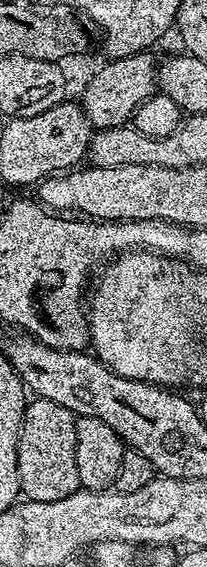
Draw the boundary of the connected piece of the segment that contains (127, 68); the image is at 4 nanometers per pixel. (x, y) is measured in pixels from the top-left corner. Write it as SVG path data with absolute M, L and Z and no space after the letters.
M144 52L142 54L130 54L124 58L113 58L104 61L104 66L92 76L83 90L81 105L83 114L87 117L87 123L95 130L108 130L118 126L126 126L132 121L135 110L145 100L149 100L157 90L157 58L154 53Z

